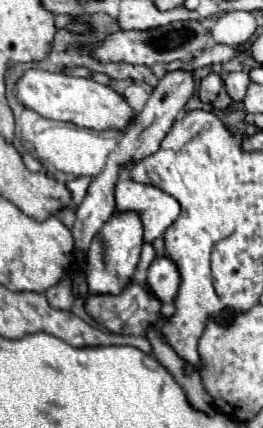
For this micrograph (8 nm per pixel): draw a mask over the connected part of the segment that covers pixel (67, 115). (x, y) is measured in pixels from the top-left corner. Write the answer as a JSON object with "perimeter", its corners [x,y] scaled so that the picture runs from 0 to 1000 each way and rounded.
{"perimeter":[[[99,161],[61,194],[61,231],[144,269],[205,283],[281,287],[297,297],[388,306],[388,301],[471,301],[502,287],[510,259],[487,250],[464,222],[426,213],[403,199],[380,199],[350,185],[274,180],[243,171],[190,171],[160,161]]]}

